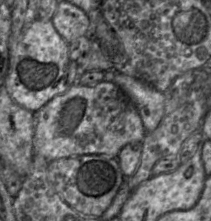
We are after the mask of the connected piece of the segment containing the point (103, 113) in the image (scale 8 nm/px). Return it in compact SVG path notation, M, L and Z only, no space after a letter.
M101 81L93 86L76 82L65 93L55 96L34 113L33 150L48 162L88 154L116 158L126 144L142 142L145 133L137 108L114 82Z

